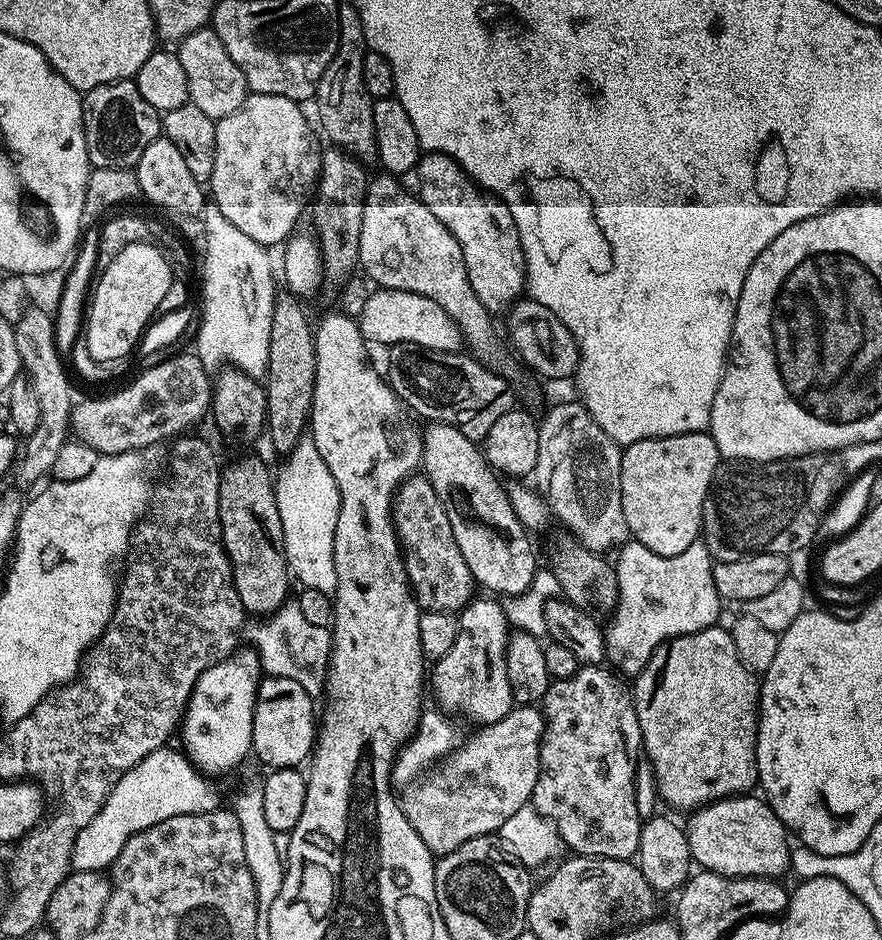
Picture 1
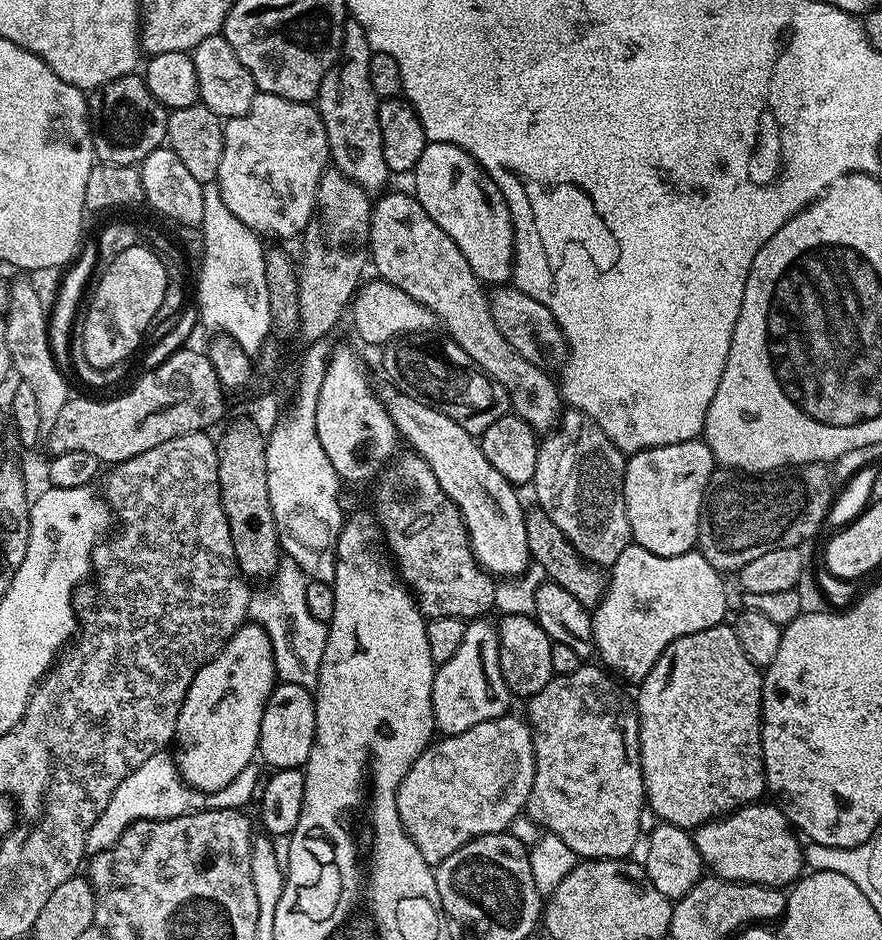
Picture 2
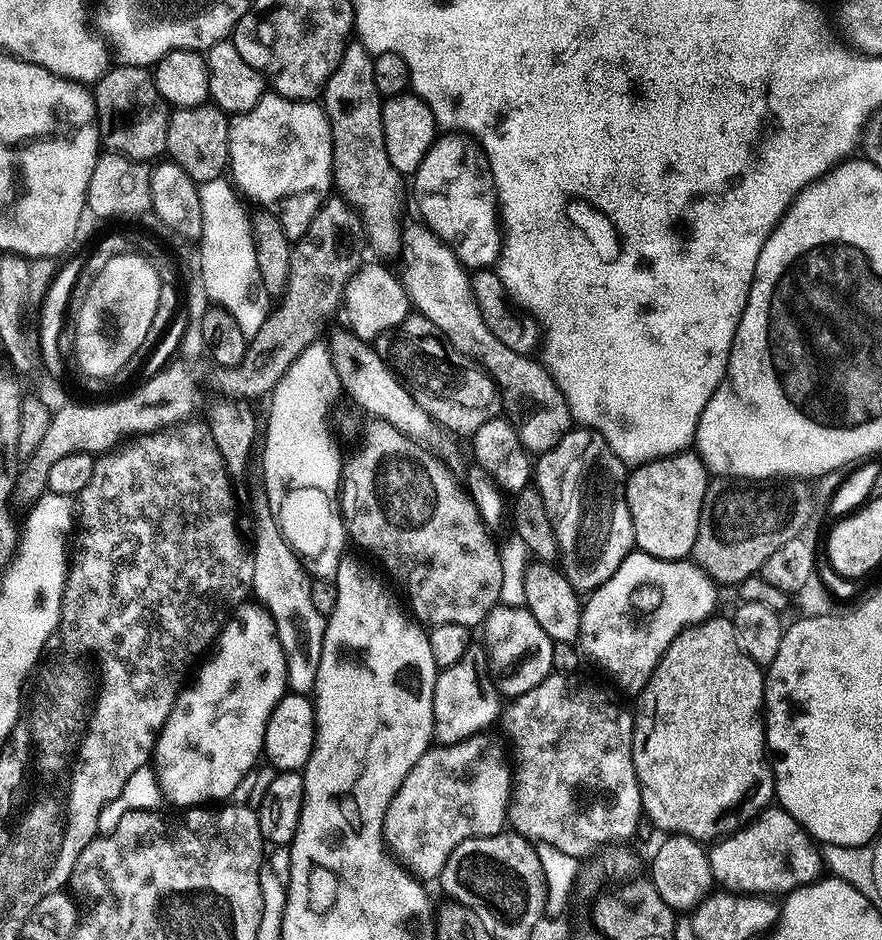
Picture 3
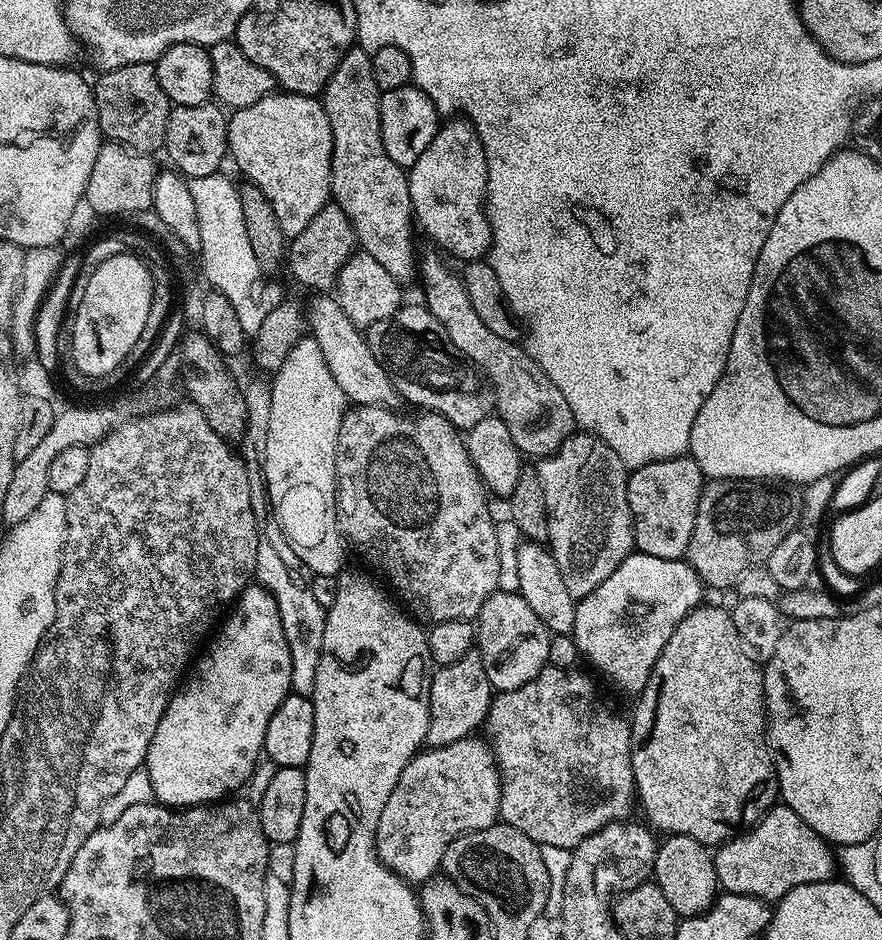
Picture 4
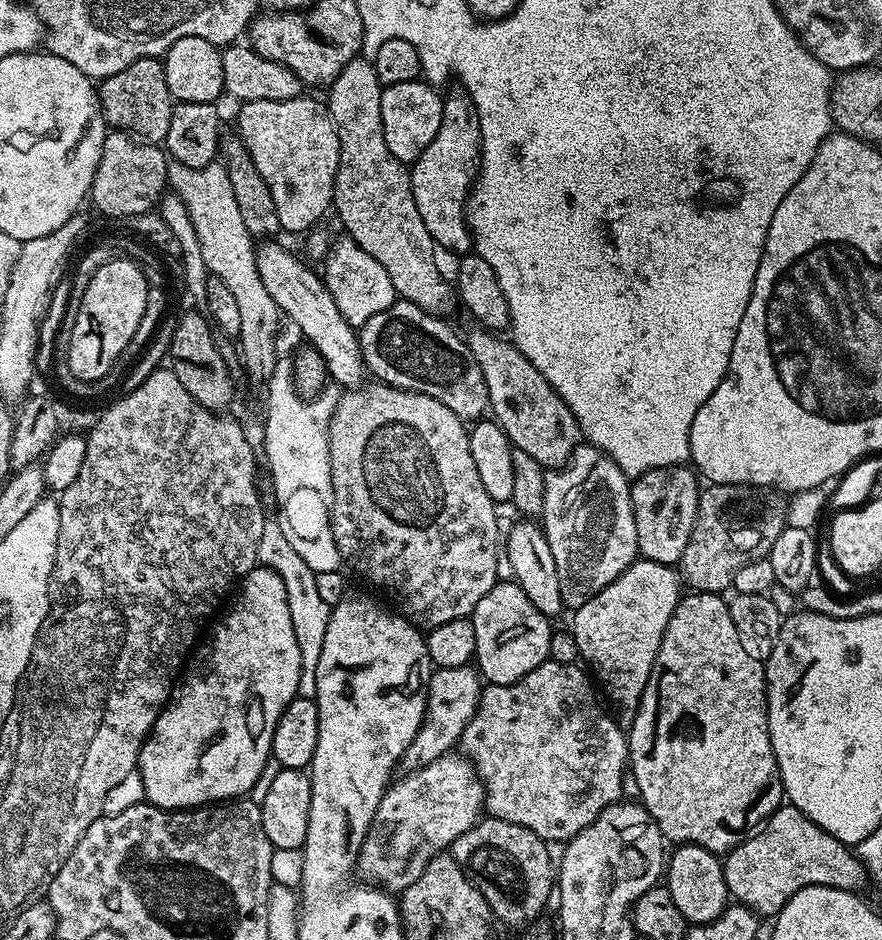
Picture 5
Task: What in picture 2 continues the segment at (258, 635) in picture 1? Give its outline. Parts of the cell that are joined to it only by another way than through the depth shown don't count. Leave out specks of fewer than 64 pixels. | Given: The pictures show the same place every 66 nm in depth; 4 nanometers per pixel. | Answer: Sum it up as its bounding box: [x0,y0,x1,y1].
[248,558,328,690]

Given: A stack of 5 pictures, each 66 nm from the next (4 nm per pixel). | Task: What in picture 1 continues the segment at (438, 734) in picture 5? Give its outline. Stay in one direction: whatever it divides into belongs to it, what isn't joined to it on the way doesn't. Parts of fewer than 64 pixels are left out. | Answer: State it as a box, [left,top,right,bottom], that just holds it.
[430,598,514,726]

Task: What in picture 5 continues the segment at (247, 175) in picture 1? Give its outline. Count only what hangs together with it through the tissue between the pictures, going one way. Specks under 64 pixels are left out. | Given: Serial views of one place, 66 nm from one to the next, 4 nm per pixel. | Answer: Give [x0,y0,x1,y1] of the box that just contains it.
[238,94,340,233]

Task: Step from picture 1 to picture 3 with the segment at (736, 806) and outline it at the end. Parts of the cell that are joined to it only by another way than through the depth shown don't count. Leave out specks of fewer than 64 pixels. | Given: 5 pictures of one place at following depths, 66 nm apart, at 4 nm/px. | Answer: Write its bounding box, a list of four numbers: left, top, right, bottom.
[707,806,822,894]

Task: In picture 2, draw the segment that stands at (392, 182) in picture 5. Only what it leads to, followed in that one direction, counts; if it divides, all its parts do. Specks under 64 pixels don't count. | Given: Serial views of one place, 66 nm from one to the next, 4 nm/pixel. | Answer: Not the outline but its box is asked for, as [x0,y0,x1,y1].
[314,19,390,194]

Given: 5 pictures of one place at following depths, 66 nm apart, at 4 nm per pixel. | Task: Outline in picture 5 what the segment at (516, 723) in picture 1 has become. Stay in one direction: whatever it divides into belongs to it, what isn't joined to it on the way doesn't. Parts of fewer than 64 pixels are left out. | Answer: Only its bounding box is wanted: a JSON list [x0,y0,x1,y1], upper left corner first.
[356,754,484,894]

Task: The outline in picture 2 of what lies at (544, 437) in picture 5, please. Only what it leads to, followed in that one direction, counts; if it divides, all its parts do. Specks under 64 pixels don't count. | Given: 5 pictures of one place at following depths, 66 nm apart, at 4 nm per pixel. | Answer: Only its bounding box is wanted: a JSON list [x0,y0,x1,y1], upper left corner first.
[368,192,562,434]

